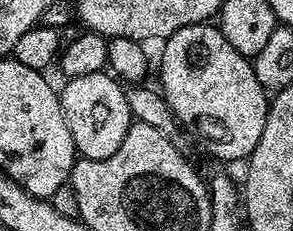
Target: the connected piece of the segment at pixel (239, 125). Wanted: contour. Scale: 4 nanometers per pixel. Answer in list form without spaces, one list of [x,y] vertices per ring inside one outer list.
[[[212,23],[183,26],[183,30],[175,30],[175,34],[166,36],[161,48],[161,84],[159,91],[169,103],[169,108],[182,125],[193,124],[196,120],[210,120],[221,127],[221,132],[209,132],[202,138],[201,144],[217,160],[244,161],[259,142],[259,134],[263,134],[263,126],[267,122],[270,97],[267,89],[255,78],[252,63],[223,38],[220,27]]]

